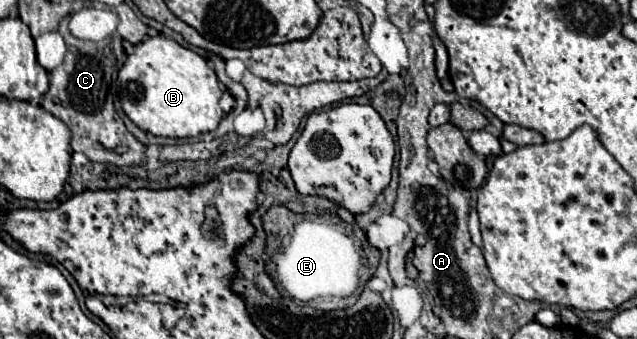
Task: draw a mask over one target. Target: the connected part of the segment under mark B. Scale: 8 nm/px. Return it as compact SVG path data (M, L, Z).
M163 35L149 37L147 41L135 47L135 53L127 57L125 65L119 71L119 97L123 111L127 117L147 133L163 135L163 137L195 137L199 133L207 133L217 129L219 121L223 119L223 109L219 107L221 87L217 81L215 71L209 63L195 51L179 45L173 39Z

